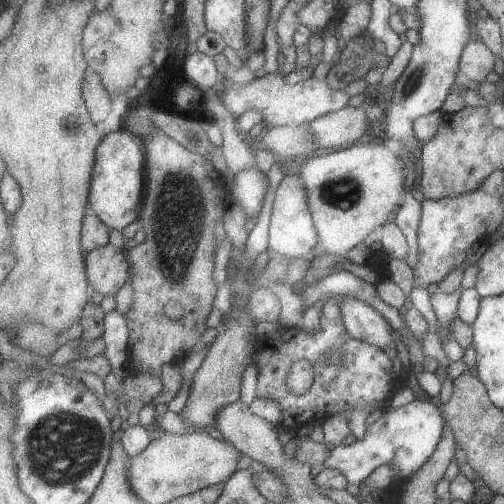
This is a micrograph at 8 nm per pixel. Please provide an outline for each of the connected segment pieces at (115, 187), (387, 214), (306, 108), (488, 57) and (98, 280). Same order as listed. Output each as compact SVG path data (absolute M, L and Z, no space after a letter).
M121 128L118 131L111 131L104 136L102 142L97 146L96 164L94 165L93 186L90 189L90 202L96 215L98 215L110 230L123 230L131 222L141 216L143 207L142 188L144 188L144 156L143 137L132 133L130 130Z
M370 141L367 144L353 144L336 152L321 156L309 156L300 168L300 178L307 192L309 209L314 217L319 234L318 248L323 254L345 256L360 242L368 241L382 229L386 223L394 223L396 212L405 201L409 190L406 185L404 160L398 155L396 148L386 141Z
M282 71L266 74L248 85L239 84L239 88L221 87L217 92L220 99L223 96L225 108L234 117L238 118L244 112L252 109L262 112L263 124L266 128L308 124L325 114L349 106L348 100L350 100L350 97L346 91L330 88L324 79L314 80L310 77L308 80L296 84L288 84L284 82L284 77L285 74Z
M473 37L464 47L460 57L461 79L484 81L493 70L494 62L496 62L495 54L482 41Z
M108 243L106 246L91 250L86 255L86 274L89 274L90 286L95 292L100 292L103 296L116 295L128 280L128 258L124 256L122 249L114 248Z

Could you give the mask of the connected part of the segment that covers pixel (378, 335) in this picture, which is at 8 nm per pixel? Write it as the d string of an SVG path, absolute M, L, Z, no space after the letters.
M345 296L341 300L341 313L352 338L366 341L384 349L392 340L390 324L373 306L360 299Z

